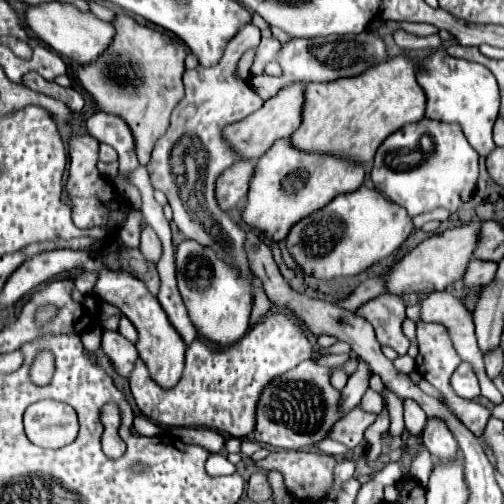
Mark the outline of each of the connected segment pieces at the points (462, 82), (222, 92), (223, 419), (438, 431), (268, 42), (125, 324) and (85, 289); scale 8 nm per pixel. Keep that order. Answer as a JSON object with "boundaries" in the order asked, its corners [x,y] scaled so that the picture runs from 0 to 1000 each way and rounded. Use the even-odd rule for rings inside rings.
{"boundaries":[[[[865,103],[841,119],[841,139],[829,151],[833,171],[849,190],[845,234],[869,242],[901,242],[917,250],[921,270],[937,286],[937,294],[952,310],[968,310],[968,302],[984,290],[976,278],[976,250],[988,234],[988,167],[976,143],[964,131],[929,123],[917,115],[897,115],[885,103]]],[[[492,48],[452,83],[444,111],[429,131],[393,131],[365,143],[369,187],[349,206],[337,230],[337,250],[325,270],[313,274],[290,329],[306,373],[329,385],[353,456],[369,472],[397,476],[397,484],[429,492],[452,524],[468,524],[492,552],[500,552],[500,540],[492,540],[492,520],[484,516],[484,456],[448,417],[433,409],[429,353],[472,313],[472,302],[440,266],[444,254],[488,234],[524,206],[512,183],[492,167],[492,159],[476,155],[468,139],[476,111],[500,95],[504,79],[516,79],[516,60]]],[[[532,619],[524,623],[496,655],[460,687],[429,687],[405,671],[389,671],[373,687],[373,746],[357,754],[357,770],[325,774],[298,746],[290,722],[274,710],[258,742],[258,774],[270,790],[270,806],[286,813],[286,825],[337,845],[405,845],[429,857],[448,857],[464,869],[496,869],[508,849],[508,810],[520,786],[520,774],[552,746],[587,730],[595,718],[627,706],[627,683],[603,659],[599,639],[571,619]]],[[[849,833],[837,873],[865,917],[901,917],[909,909],[909,881],[877,833]]],[[[532,71],[532,75],[520,75],[516,79],[516,91],[512,91],[512,111],[504,119],[504,131],[500,131],[500,147],[516,147],[524,127],[544,119],[548,103],[556,95],[556,83],[544,75],[544,71]]],[[[242,627],[242,631],[238,631],[234,657],[240,663],[246,663],[246,667],[250,667],[258,679],[266,679],[266,683],[270,683],[270,675],[274,675],[274,659],[270,659],[266,643],[262,643],[262,639],[258,639],[250,627]]],[[[163,540],[159,548],[147,552],[147,563],[151,563],[151,575],[159,583],[179,583],[183,571],[187,571],[187,560],[190,560],[190,548],[175,544],[175,540]]]]}

